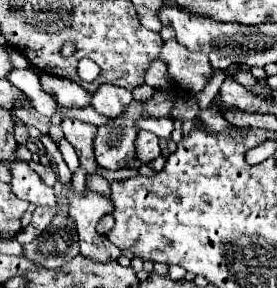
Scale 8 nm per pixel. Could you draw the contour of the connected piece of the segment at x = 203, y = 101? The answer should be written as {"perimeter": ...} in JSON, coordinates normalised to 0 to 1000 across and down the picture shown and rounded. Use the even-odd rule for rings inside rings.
{"perimeter":[[[834,229],[812,247],[783,247],[765,271],[765,278],[744,295],[744,302],[718,323],[704,326],[715,351],[715,365],[722,382],[747,378],[755,372],[758,354],[791,323],[791,309],[805,281],[841,253],[866,247],[856,229],[845,236]],[[819,250],[819,253],[812,253]]]}

